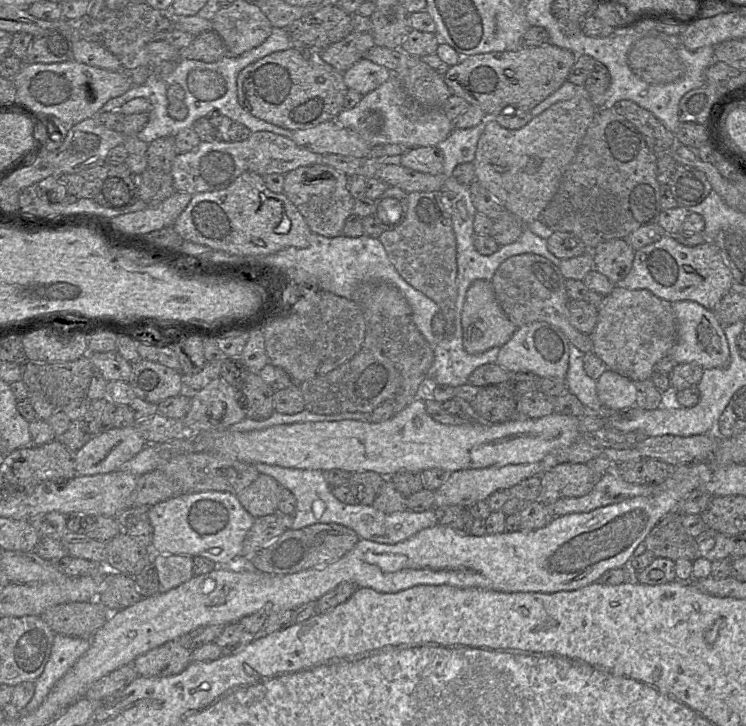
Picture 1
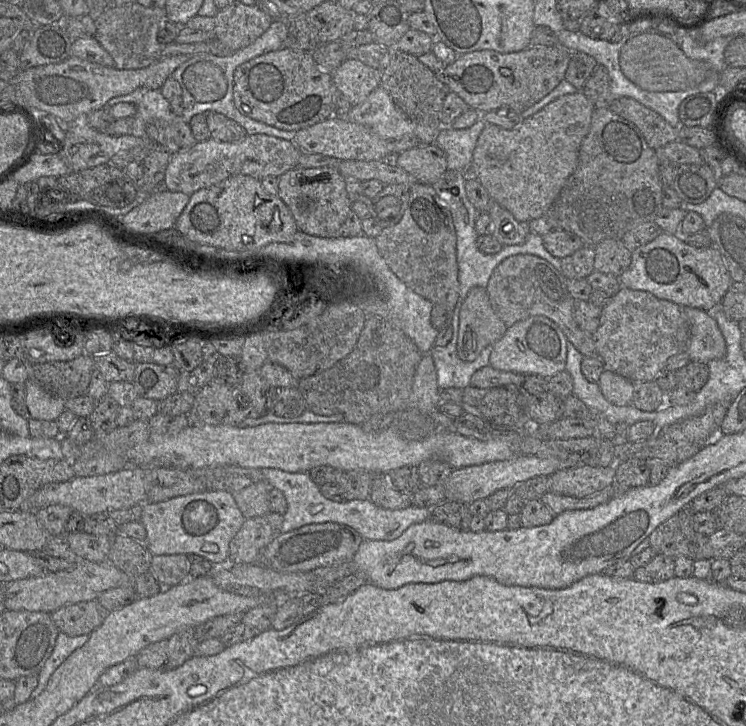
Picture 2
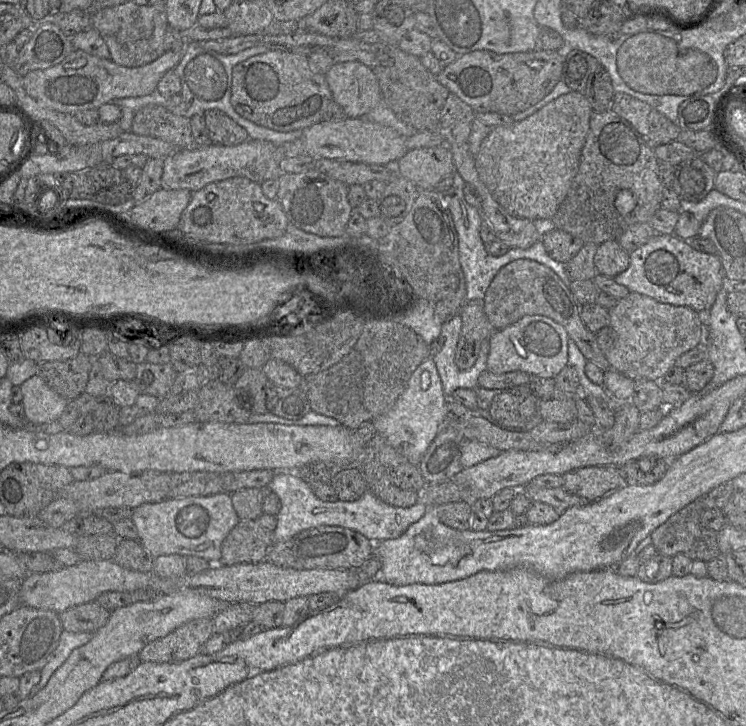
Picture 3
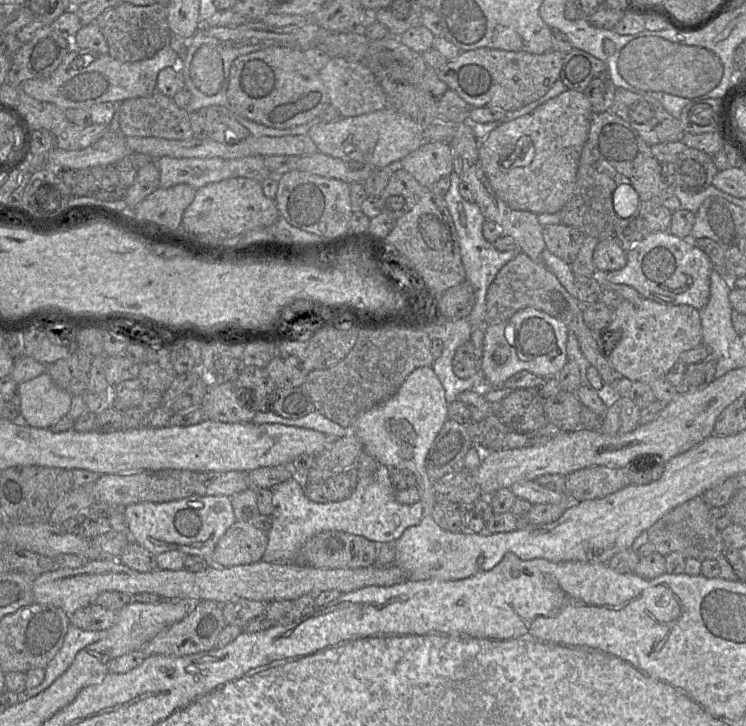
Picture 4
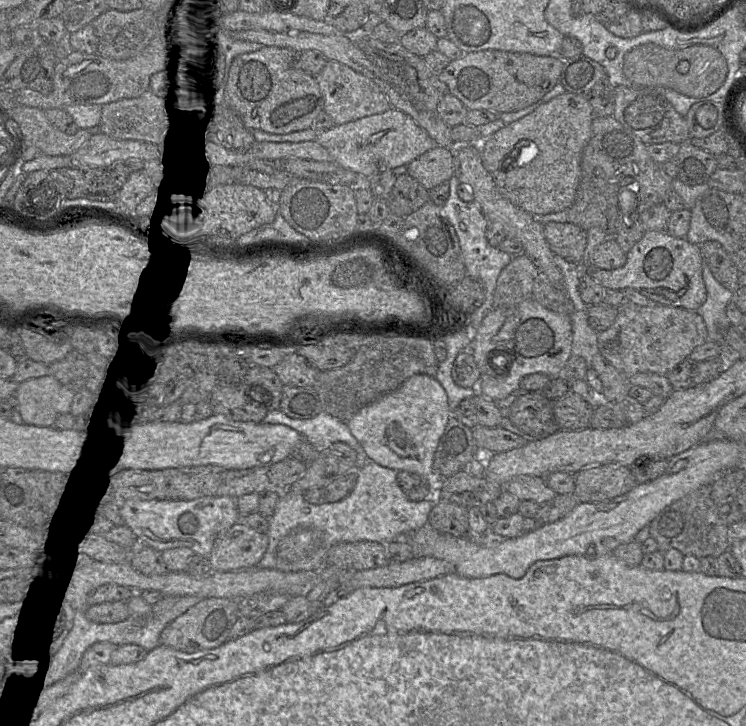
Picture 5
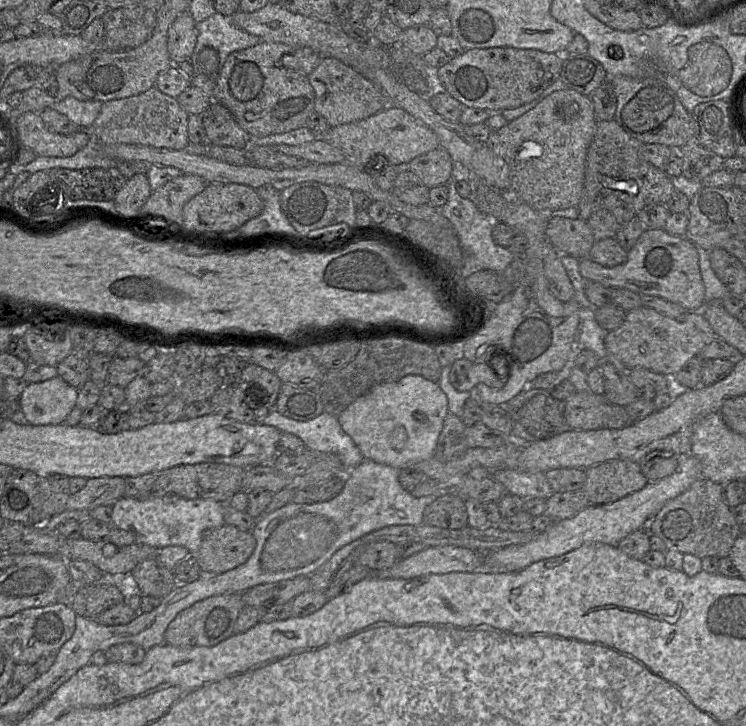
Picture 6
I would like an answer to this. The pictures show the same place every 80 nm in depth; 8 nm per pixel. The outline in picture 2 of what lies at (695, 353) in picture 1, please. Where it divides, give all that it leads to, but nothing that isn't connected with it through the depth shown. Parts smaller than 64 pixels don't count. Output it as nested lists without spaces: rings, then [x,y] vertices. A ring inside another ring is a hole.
[[[684,307],[690,324],[690,341],[686,352],[691,362],[708,363],[726,355],[726,342],[711,312]]]

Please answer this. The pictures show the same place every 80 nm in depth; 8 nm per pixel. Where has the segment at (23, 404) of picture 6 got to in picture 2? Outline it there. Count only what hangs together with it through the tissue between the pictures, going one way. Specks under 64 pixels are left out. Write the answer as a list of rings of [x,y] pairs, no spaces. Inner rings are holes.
[[[34,380],[25,382],[25,403],[34,419],[56,421],[66,409],[65,400],[51,394]]]

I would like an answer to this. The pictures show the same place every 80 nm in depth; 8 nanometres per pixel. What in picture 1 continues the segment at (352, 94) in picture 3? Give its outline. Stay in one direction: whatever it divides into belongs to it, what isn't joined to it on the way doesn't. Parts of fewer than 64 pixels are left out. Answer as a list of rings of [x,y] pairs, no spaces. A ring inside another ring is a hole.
[[[361,58],[343,72],[343,80],[349,90],[364,96],[386,82],[392,75],[387,68]]]

